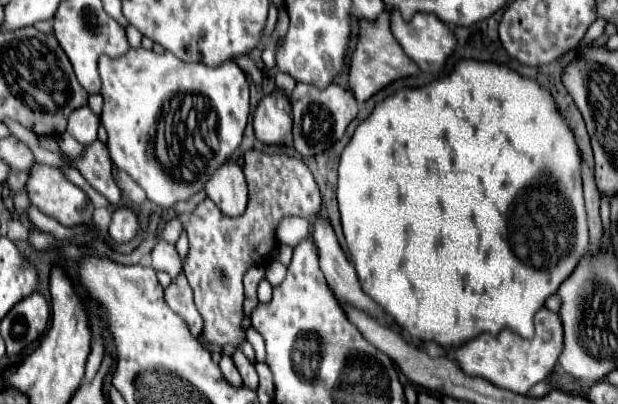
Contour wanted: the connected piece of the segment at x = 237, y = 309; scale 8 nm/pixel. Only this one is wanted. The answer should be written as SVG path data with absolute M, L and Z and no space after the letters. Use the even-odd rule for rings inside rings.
M245 152L245 166L243 166L247 184L249 184L249 204L247 210L237 216L229 218L219 212L219 208L205 198L189 216L187 230L189 230L189 254L183 260L183 272L187 276L189 286L195 292L195 304L197 310L201 312L205 320L203 336L219 346L225 344L235 344L239 346L245 340L245 332L241 330L241 320L243 320L243 274L251 264L261 264L267 266L271 262L273 250L277 246L275 242L275 228L283 216L303 216L309 218L311 214L317 214L321 210L321 196L317 190L317 184L309 172L309 168L299 160L299 158L289 158L289 156L269 156L263 152Z

